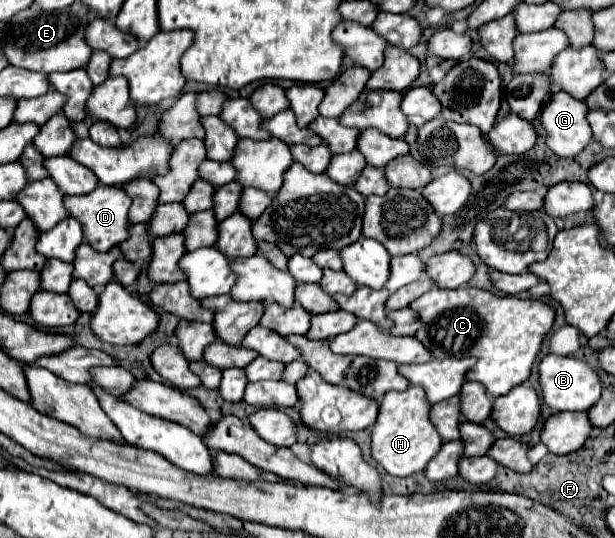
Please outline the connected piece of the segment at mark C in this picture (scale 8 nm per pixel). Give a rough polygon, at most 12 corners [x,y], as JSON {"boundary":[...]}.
{"boundary":[[432,288],[410,308],[434,358],[466,380],[522,384],[554,310],[488,290]]}

